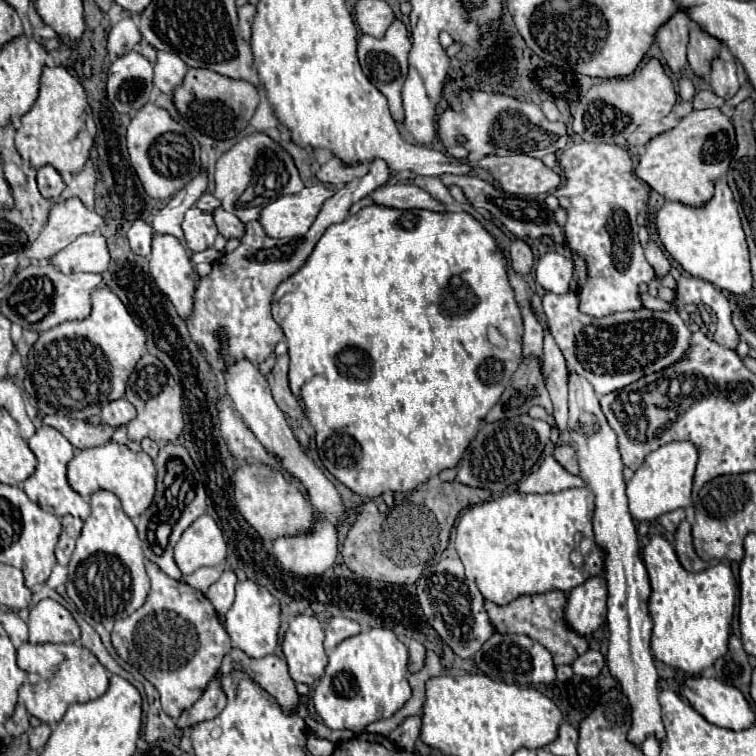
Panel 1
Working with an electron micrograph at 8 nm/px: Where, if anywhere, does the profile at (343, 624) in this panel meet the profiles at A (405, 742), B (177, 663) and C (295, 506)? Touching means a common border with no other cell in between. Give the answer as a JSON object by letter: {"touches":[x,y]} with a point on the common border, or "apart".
{"A":"apart","B":"apart","C":"apart"}

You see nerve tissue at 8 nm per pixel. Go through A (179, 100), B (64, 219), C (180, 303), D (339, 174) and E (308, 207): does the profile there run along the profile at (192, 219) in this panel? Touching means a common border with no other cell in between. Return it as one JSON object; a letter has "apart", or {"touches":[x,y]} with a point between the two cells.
{"A":"apart","B":"apart","C":{"touches":[186,247]},"D":"apart","E":"apart"}

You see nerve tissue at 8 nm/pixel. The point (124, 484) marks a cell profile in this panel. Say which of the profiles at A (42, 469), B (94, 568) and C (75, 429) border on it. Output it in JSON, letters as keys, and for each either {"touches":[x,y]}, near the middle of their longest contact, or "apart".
{"A":{"touches":[69,482]},"B":{"touches":[117,498]},"C":{"touches":[93,446]}}

